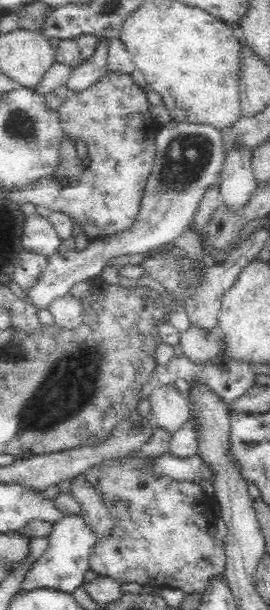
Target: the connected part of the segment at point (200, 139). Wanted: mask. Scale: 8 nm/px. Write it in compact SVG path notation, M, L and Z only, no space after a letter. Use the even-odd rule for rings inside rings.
M171 120L170 122L162 123L161 128L156 132L155 146L155 161L152 164L150 174L148 174L146 186L144 186L144 196L142 196L140 210L136 220L134 220L134 224L120 233L91 241L85 249L78 252L61 247L55 253L52 253L48 257L46 270L38 279L38 282L30 290L25 291L27 300L36 308L47 309L53 300L69 295L71 288L83 280L89 278L98 282L100 272L108 264L110 258L151 251L161 247L163 244L174 241L189 228L202 196L208 192L208 188L218 180L220 177L218 174L223 171L225 151L222 132L210 124Z

